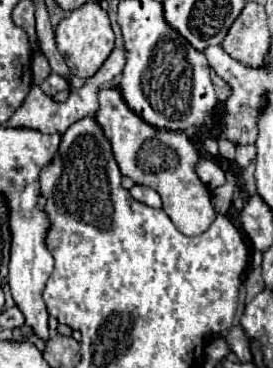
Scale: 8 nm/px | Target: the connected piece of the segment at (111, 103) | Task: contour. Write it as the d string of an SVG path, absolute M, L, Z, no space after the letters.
M100 89L98 99L100 109L96 113L96 121L102 125L112 143L112 151L122 175L130 177L138 185L154 189L162 199L162 209L184 235L204 233L216 219L216 211L212 207L208 187L196 173L202 155L194 139L190 139L184 131L168 131L148 125L126 105L118 89Z

